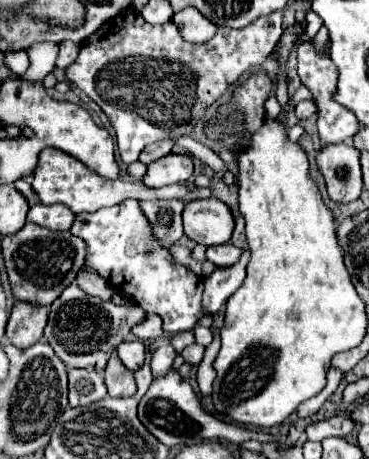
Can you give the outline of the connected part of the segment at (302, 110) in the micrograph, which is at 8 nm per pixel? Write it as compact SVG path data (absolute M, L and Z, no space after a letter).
M301 100L297 106L295 106L295 114L299 120L305 120L309 116L313 116L317 112L317 106L313 100Z

